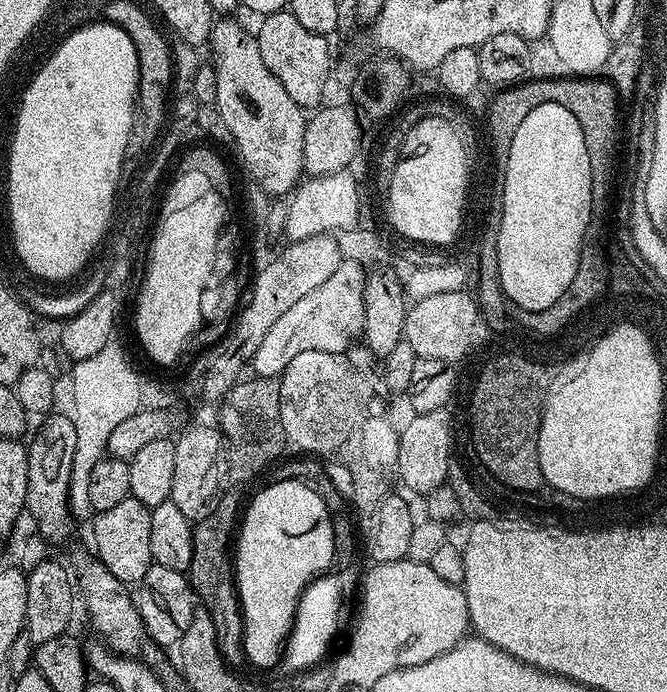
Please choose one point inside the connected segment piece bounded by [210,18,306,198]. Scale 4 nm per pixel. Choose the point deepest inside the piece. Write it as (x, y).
(267, 127)

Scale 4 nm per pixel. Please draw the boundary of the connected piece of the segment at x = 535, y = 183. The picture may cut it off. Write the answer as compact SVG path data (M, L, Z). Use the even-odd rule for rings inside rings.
M544 99L540 106L535 107L530 114L526 114L522 126L515 131L513 141L509 144L509 154L505 162L504 201L502 202L502 208L506 212L506 218L502 220L501 269L503 286L508 288L508 293L511 296L516 296L519 304L548 304L550 298L554 298L555 294L558 294L558 289L564 288L564 274L572 274L574 246L580 240L582 218L588 208L588 189L594 184L592 167L594 167L594 161L586 152L586 143L578 120L574 118L573 113L566 110L566 106L560 106L556 101Z

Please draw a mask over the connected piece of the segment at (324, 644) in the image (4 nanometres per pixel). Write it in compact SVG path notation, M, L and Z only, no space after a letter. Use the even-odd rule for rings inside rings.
M355 567L329 570L316 577L305 588L296 607L296 621L292 624L292 633L280 658L279 667L291 674L299 674L323 661L336 631L340 628L340 619L344 616L344 607L348 599L358 592L358 576Z

